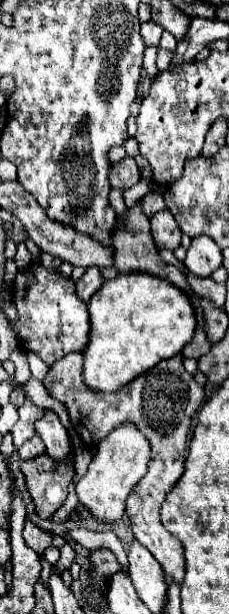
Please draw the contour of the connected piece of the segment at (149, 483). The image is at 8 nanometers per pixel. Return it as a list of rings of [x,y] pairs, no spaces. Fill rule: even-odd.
[[[80,352],[68,354],[52,364],[42,384],[46,386],[50,396],[60,400],[68,408],[74,430],[92,450],[108,432],[112,432],[112,428],[120,426],[124,420],[132,420],[132,424],[136,424],[140,432],[148,436],[148,440],[152,442],[152,458],[148,462],[148,472],[144,474],[144,480],[134,486],[134,492],[126,500],[126,514],[132,522],[134,538],[152,552],[152,556],[160,562],[164,574],[182,584],[184,548],[180,540],[168,536],[168,530],[162,526],[160,506],[164,502],[164,496],[174,488],[178,476],[184,472],[184,450],[192,426],[192,416],[202,406],[206,396],[204,388],[196,384],[196,380],[184,370],[182,354],[172,356],[172,360],[164,360],[164,364],[156,364],[156,368],[144,372],[140,380],[132,380],[132,384],[128,384],[124,392],[88,392],[88,388],[84,388],[84,382],[80,380]]]

